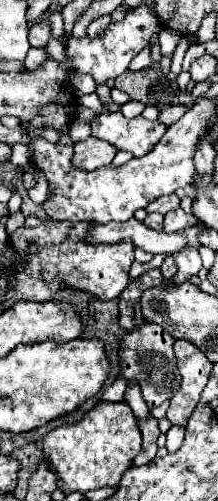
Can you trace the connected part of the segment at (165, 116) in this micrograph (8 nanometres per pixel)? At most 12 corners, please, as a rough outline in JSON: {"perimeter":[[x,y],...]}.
{"perimeter":[[171,106],[159,112],[159,122],[171,126],[185,114],[185,106]]}

